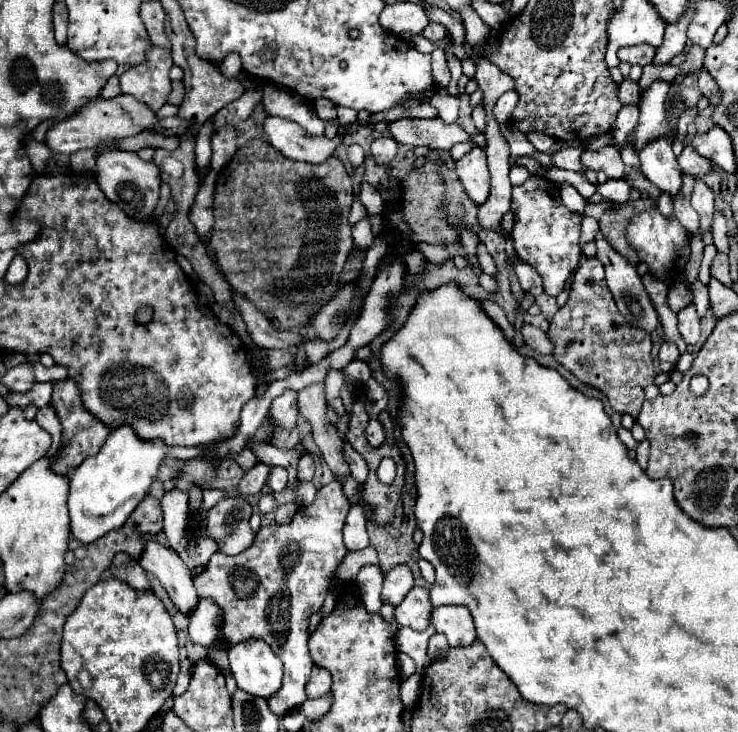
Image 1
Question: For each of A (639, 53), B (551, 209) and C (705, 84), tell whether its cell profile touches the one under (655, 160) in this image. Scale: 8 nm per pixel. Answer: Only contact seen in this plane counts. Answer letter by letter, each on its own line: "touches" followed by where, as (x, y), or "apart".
A: apart
B: apart
C: apart

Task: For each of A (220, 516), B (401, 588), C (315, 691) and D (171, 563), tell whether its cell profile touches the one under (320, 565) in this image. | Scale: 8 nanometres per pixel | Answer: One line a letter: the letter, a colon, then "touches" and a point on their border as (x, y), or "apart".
A: touches (240, 552)
B: apart
C: touches (306, 683)
D: touches (195, 588)

